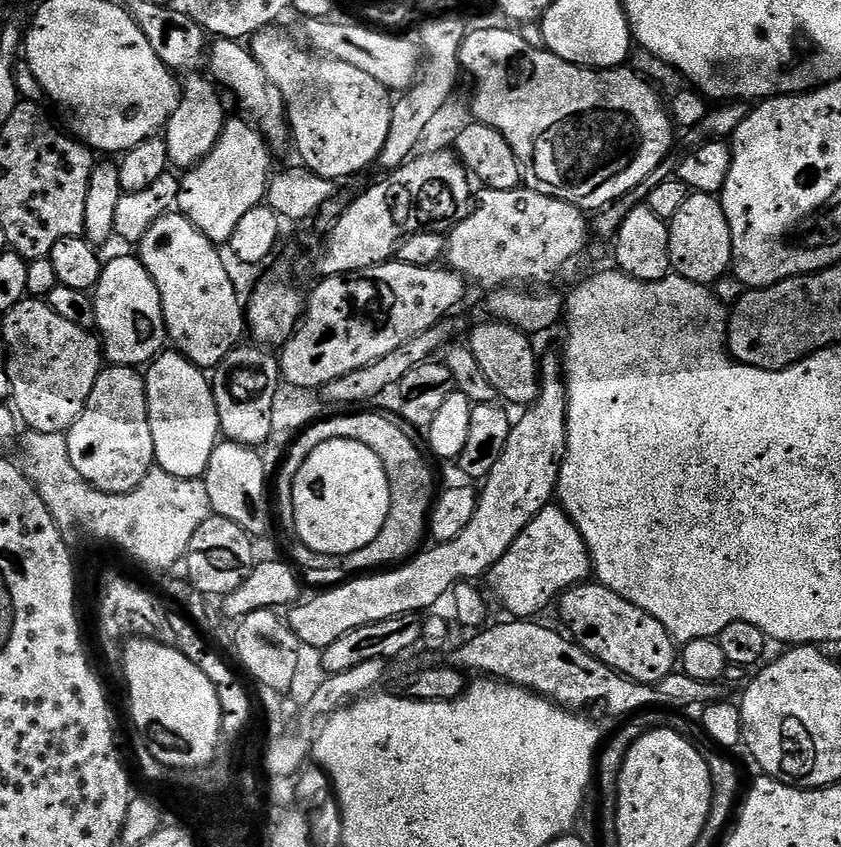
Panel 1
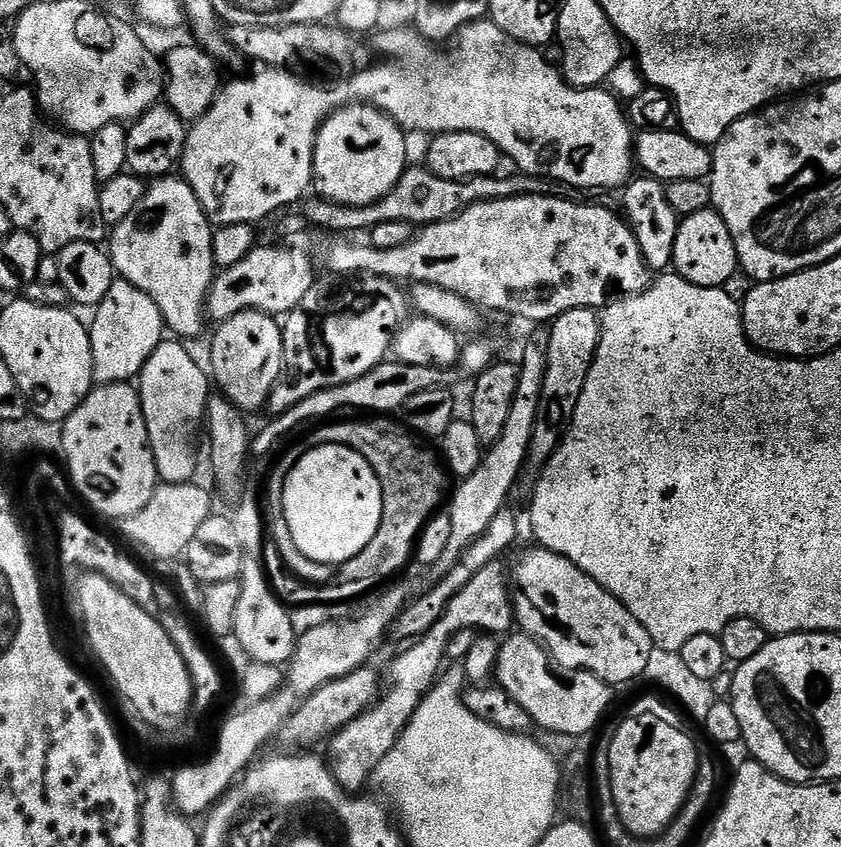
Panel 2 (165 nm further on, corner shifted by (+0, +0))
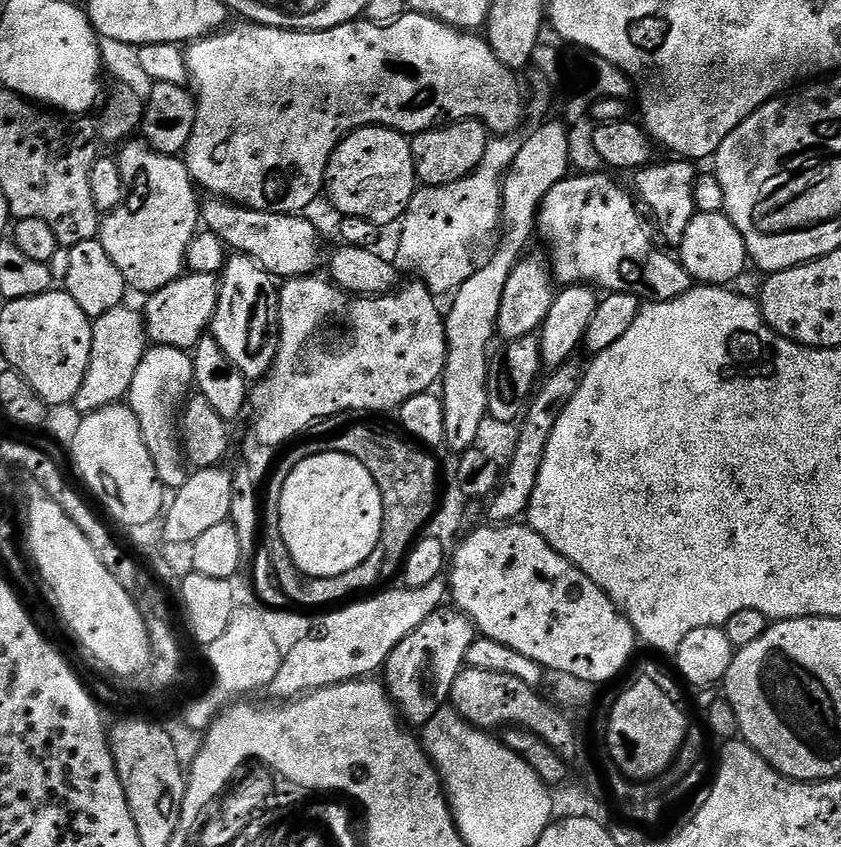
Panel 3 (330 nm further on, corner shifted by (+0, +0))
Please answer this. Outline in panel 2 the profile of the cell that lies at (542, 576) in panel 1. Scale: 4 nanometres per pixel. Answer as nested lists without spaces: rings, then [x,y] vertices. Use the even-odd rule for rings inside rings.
[[[497,562],[486,566],[486,570],[478,570],[478,574],[470,578],[470,583],[459,594],[454,594],[450,606],[446,606],[446,614],[442,614],[442,618],[434,622],[428,633],[409,643],[401,651],[405,651],[401,656],[393,658],[392,665],[388,668],[388,676],[386,672],[386,690],[381,691],[380,699],[332,737],[330,767],[334,778],[344,787],[345,793],[363,793],[363,788],[375,777],[376,768],[382,758],[394,748],[410,718],[418,710],[424,697],[431,692],[433,684],[437,683],[442,672],[440,663],[445,663],[446,660],[444,651],[450,638],[454,638],[458,630],[470,628],[484,634],[497,634],[496,632],[504,631],[507,633],[507,628],[513,627],[510,580],[506,572],[504,576],[502,565],[503,563]]]

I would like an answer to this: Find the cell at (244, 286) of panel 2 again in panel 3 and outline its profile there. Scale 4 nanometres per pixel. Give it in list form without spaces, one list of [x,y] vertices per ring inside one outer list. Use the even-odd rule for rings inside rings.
[[[188,272],[179,276],[170,286],[151,293],[142,307],[144,331],[147,339],[156,346],[195,349],[198,341],[205,339],[212,327],[212,319],[220,297],[220,276],[217,274],[198,274]]]

